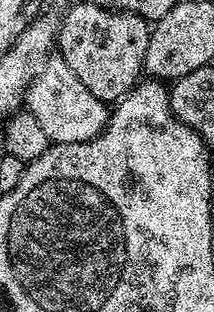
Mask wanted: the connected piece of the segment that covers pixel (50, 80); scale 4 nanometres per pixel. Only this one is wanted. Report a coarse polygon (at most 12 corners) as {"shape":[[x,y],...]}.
{"shape":[[60,56],[31,79],[24,106],[51,143],[92,140],[107,103]]}

